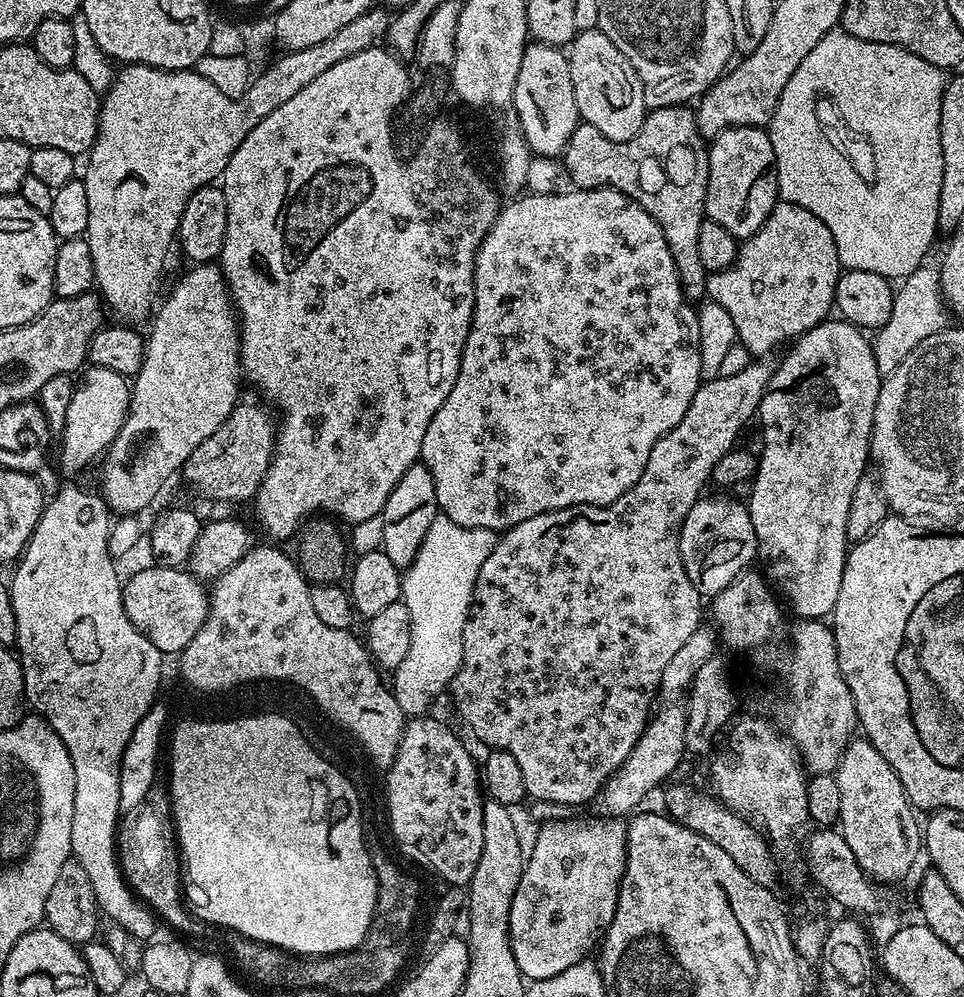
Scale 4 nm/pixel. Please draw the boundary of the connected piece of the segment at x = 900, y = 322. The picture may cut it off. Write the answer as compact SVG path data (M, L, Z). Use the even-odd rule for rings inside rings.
M920 265L911 274L903 277L893 296L895 300L890 319L875 333L872 340L874 358L882 378L890 375L915 346L920 345L931 334L940 332L948 322L948 310L941 294L940 269L935 265Z

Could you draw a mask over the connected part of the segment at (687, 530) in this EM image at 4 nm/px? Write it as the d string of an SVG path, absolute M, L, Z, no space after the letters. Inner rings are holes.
M701 498L686 514L680 531L682 566L686 566L686 578L697 588L701 597L717 596L730 582L740 577L748 564L757 559L754 522L750 522L747 503L736 500L707 500Z

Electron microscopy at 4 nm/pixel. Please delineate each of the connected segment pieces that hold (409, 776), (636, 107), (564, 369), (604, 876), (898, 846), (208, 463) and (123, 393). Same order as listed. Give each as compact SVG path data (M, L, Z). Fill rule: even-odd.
M431 716L409 719L400 739L400 758L390 778L392 798L392 820L400 836L400 845L405 857L432 872L437 872L448 884L466 886L472 881L474 870L478 870L478 858L482 858L482 814L485 793L482 791L482 772L478 760L444 723Z
M594 27L585 32L577 31L571 44L567 45L566 55L570 66L570 82L574 86L574 102L578 102L578 114L581 121L594 126L594 130L602 133L607 140L626 142L634 138L634 134L642 130L642 122L646 115L644 87L634 66L626 62L622 50L618 50L618 46L614 46L614 42L606 38L606 34L602 34L599 28Z
M601 186L598 188L576 188L571 191L561 190L551 196L524 194L516 198L521 198L521 200L516 200L513 204L505 203L500 209L494 226L490 226L486 238L480 243L480 248L476 252L476 265L474 266L476 305L472 315L472 329L468 331L468 337L464 343L458 378L454 382L450 394L446 394L446 402L442 402L442 406L438 406L434 418L430 418L430 426L426 426L426 438L422 438L422 450L420 451L420 460L430 470L430 474L434 478L434 494L438 498L439 511L454 522L458 522L458 526L488 528L491 532L500 534L518 526L518 522L526 522L526 518L534 518L534 514L546 514L550 510L562 510L579 504L606 506L610 502L622 498L622 494L626 494L626 490L630 490L630 486L634 486L638 482L638 478L642 478L642 470L646 470L646 458L650 458L650 450L654 450L654 442L658 442L658 438L670 434L670 430L674 430L674 426L678 426L678 422L682 422L682 414L686 414L690 402L694 402L694 394L702 383L700 318L693 301L684 295L678 278L678 270L674 266L674 258L670 258L670 246L666 246L666 238L662 234L662 226L658 226L658 222L654 222L654 218L650 218L650 214L646 214L646 210L642 210L642 206L638 202L634 202L617 188Z
M600 816L599 818L593 818L594 820L552 820L549 824L544 824L540 828L540 833L536 836L536 841L533 842L532 848L530 844L530 855L527 857L524 865L524 873L522 878L518 882L518 890L514 890L514 902L510 906L510 942L512 943L512 949L514 950L514 958L518 962L518 970L529 981L541 980L542 978L554 978L554 974L562 974L562 970L570 970L570 966L574 966L579 960L585 959L589 955L588 951L597 947L598 941L601 939L603 933L608 931L610 922L614 918L614 910L618 906L618 894L620 893L620 883L624 877L624 867L626 866L626 854L628 853L628 826L623 819L615 816Z
M854 738L848 744L844 757L834 773L838 782L838 791L842 794L842 810L838 821L838 830L846 838L846 846L854 852L858 866L864 873L878 884L895 885L916 864L916 859L922 856L922 824L916 821L917 813L908 801L906 790L898 778L898 774L874 750L872 743L866 738Z
M237 403L230 418L226 418L226 422L222 422L222 426L218 426L184 463L182 477L185 482L208 500L233 500L236 504L251 501L276 451L273 413L263 403L244 403Z
M89 367L80 378L73 387L70 406L66 410L66 426L58 434L61 477L76 476L91 460L99 461L122 430L128 413L130 384L125 376L114 374L114 370Z

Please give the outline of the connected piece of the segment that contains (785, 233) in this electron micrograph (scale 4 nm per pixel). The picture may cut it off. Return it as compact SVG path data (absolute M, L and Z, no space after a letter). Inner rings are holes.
M777 199L766 222L762 222L758 231L739 245L734 263L726 270L709 275L706 296L734 318L736 339L746 346L749 357L764 358L779 344L787 345L816 324L829 319L836 303L836 283L841 271L838 246L834 246L834 237L830 230L826 230L826 222L814 218L814 214L802 210L802 206Z

